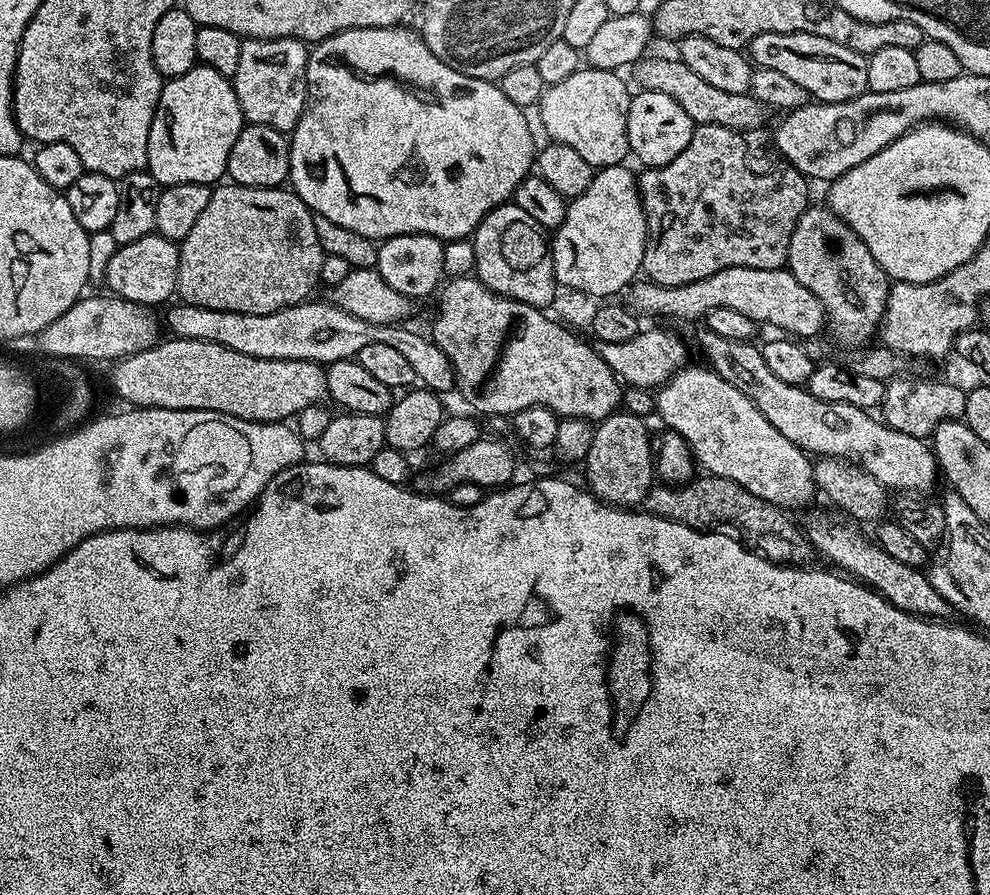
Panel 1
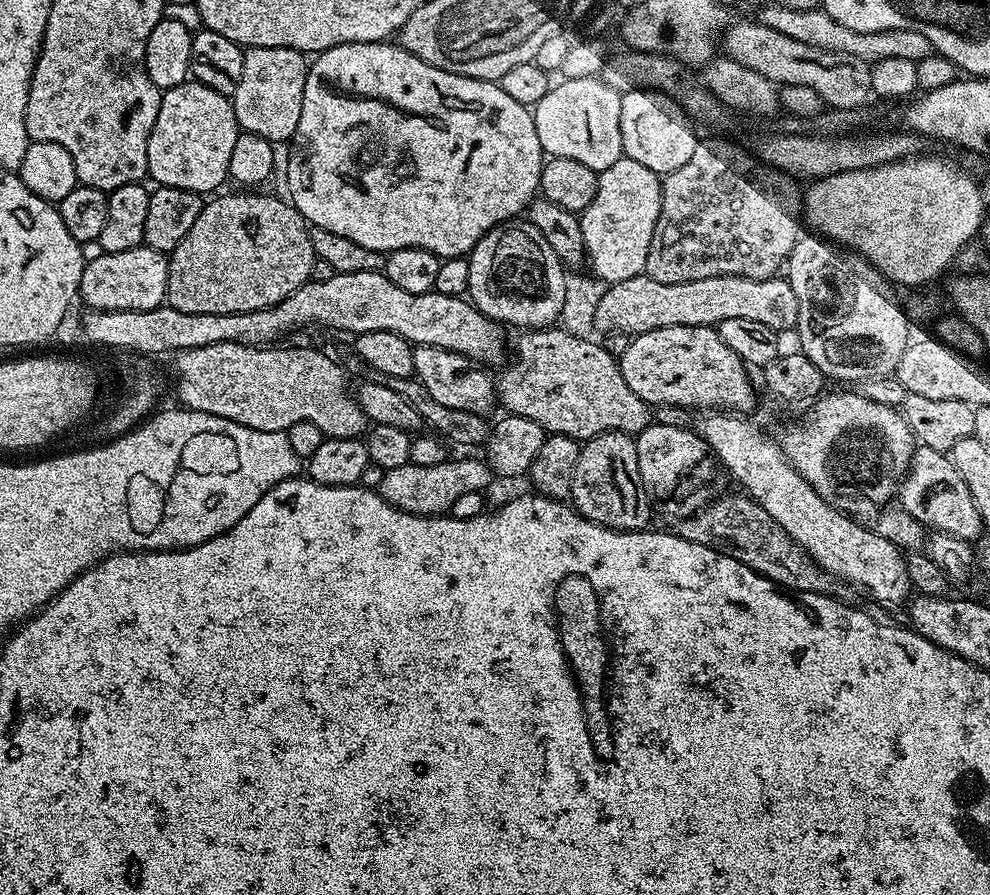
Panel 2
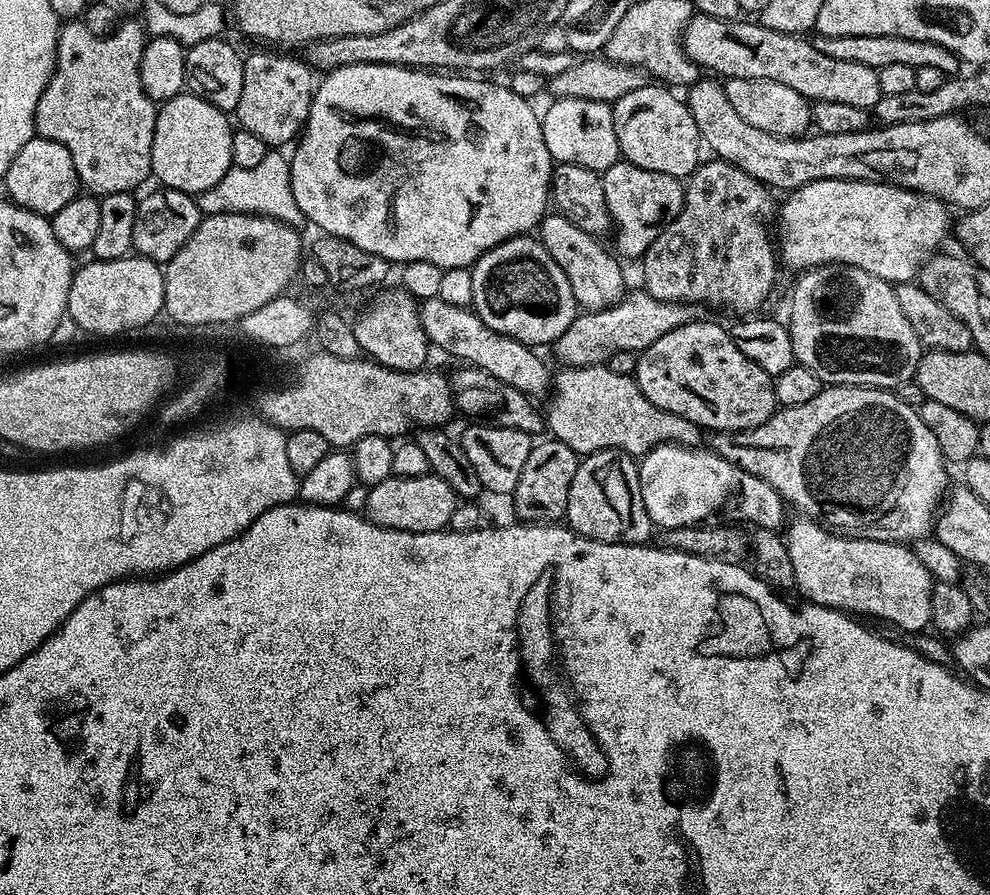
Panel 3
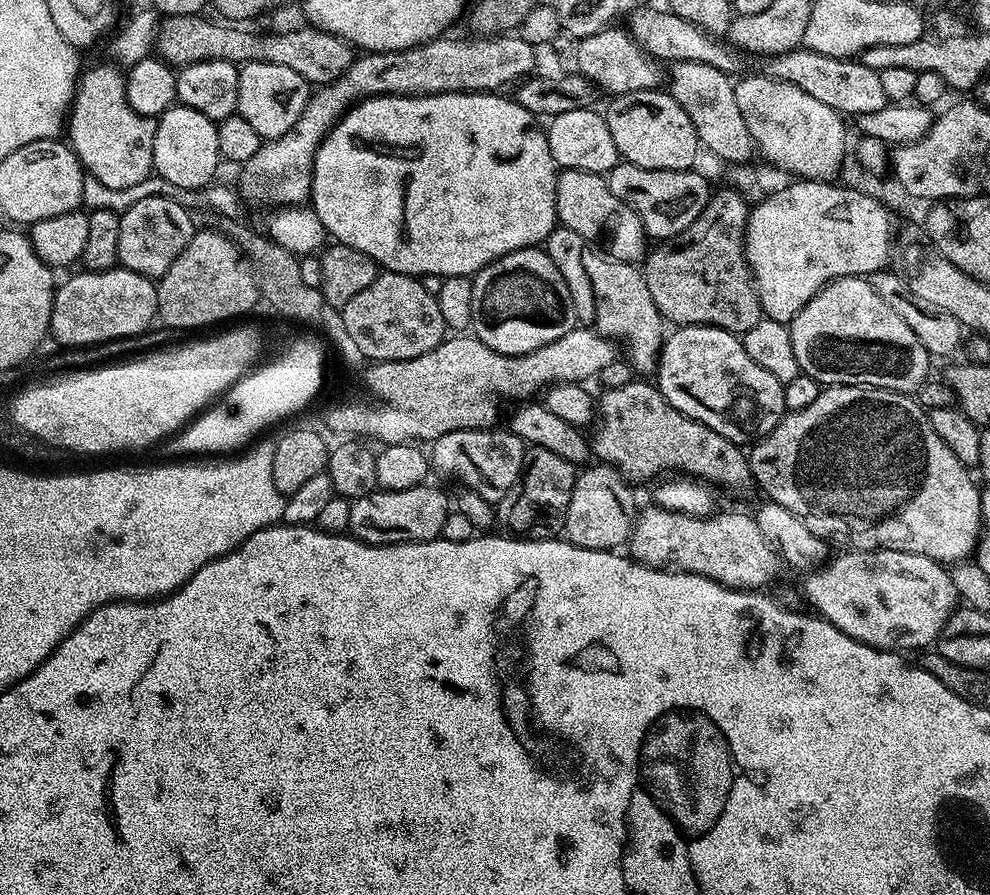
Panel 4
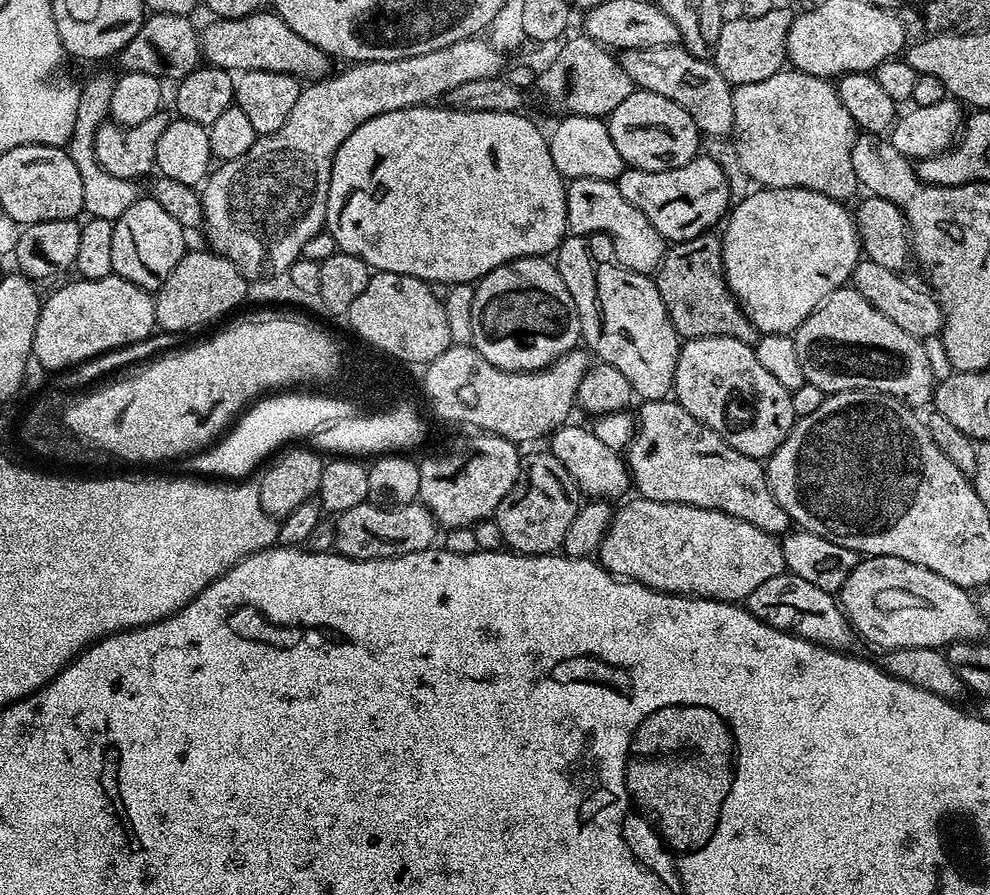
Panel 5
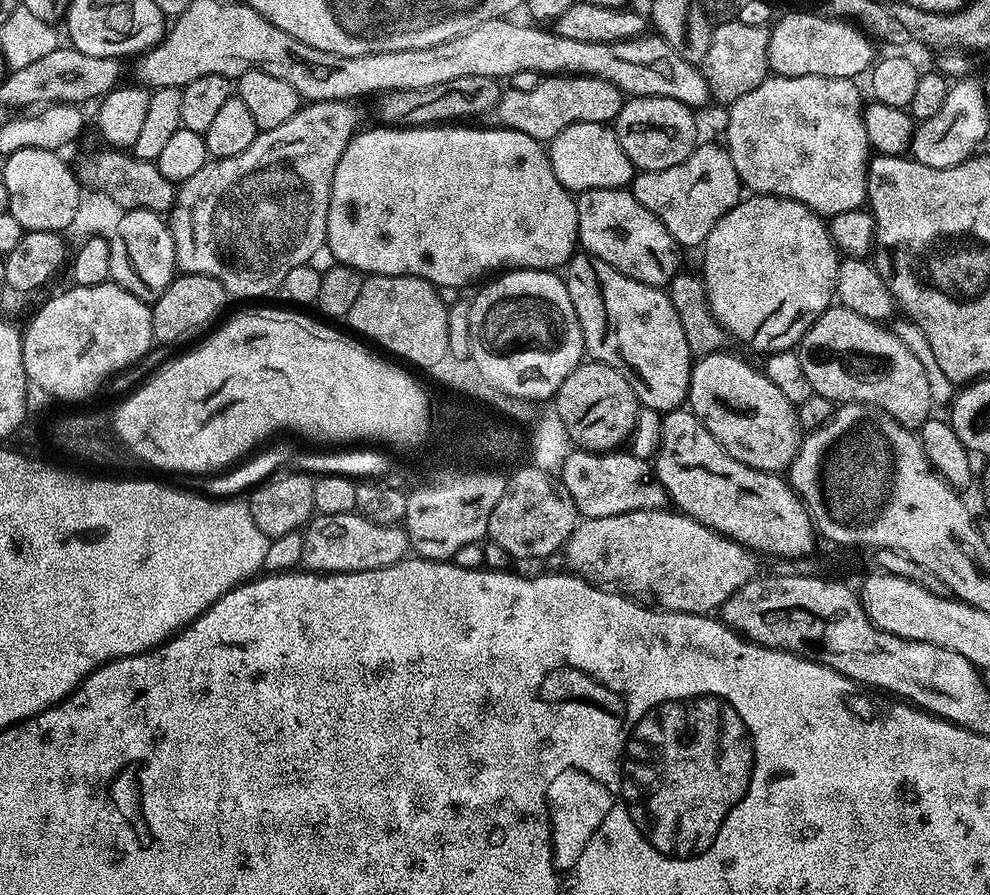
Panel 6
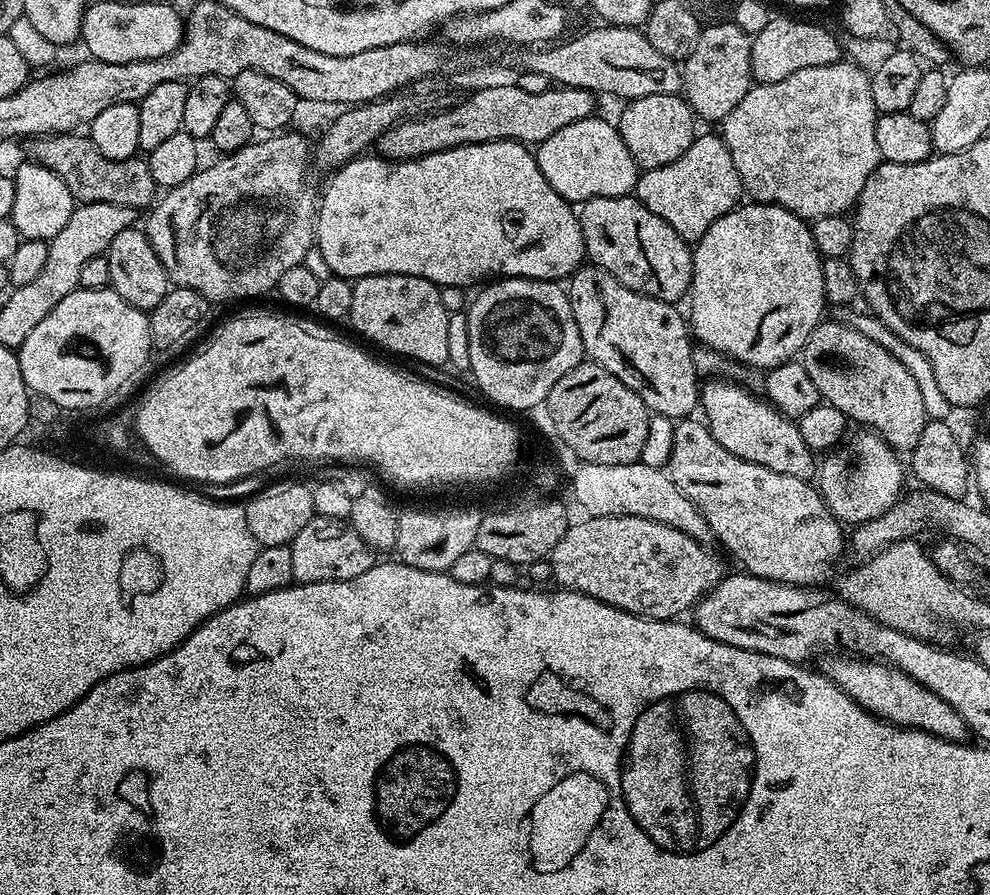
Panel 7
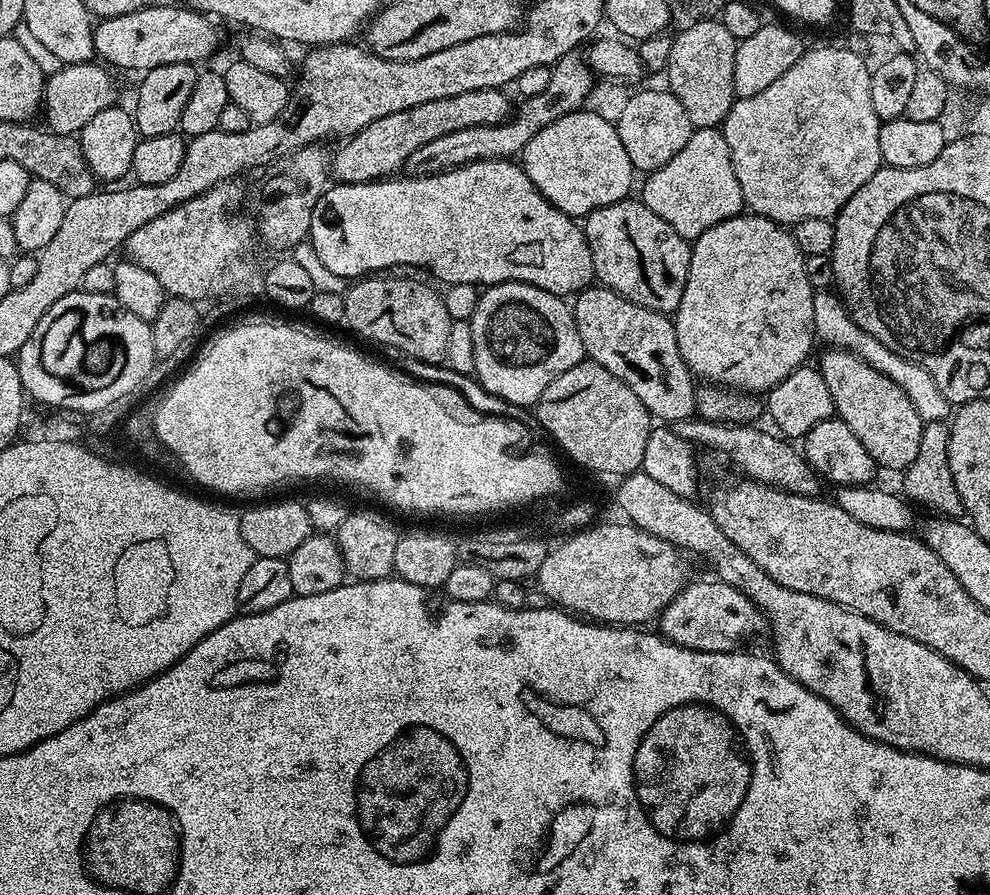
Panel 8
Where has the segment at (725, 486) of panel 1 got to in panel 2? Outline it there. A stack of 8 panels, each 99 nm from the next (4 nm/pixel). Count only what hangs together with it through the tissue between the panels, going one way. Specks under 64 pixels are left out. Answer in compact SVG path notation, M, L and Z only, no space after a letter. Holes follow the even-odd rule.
M747 494L740 496L720 496L713 504L708 504L697 516L685 515L674 525L676 535L690 542L698 542L707 548L716 548L730 558L750 566L758 574L774 581L777 587L799 594L802 592L823 593L844 603L855 603L860 590L855 584L838 579L837 576L823 571L817 563L797 543L786 530L766 514L757 500Z

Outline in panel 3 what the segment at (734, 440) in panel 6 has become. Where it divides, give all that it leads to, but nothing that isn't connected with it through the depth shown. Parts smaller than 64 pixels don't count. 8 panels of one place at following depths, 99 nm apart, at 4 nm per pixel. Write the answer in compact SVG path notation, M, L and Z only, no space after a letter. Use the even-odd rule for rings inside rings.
M703 318L678 326L678 330L670 330L670 334L662 334L658 342L639 353L634 379L642 394L646 394L654 406L694 422L701 430L745 432L754 426L762 426L762 422L769 420L778 408L773 377L768 376L762 366L754 366L754 362L750 362L750 358L746 358L746 354L734 346L731 331L727 327L711 324Z

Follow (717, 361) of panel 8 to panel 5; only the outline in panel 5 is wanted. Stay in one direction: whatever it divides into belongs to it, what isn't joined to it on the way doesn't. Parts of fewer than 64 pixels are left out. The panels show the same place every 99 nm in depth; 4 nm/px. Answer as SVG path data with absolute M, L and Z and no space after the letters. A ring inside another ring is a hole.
M760 186L755 190L757 192L735 201L723 225L722 258L726 282L757 333L791 336L806 318L810 318L810 314L814 314L822 301L851 281L854 266L862 258L860 236L856 233L856 221L847 203L805 188Z

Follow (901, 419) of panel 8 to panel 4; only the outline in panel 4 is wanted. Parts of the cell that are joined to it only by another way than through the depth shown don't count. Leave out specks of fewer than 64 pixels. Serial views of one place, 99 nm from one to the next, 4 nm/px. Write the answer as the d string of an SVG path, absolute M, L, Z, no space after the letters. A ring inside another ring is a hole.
M863 276L831 280L818 294L814 294L814 298L810 298L810 302L806 302L806 306L802 306L802 310L798 310L790 322L788 333L790 342L794 342L794 358L798 358L801 373L814 378L822 386L859 384L861 388L885 388L891 392L915 394L930 376L930 357L918 334L902 322L902 317L888 303L882 302L871 279Z

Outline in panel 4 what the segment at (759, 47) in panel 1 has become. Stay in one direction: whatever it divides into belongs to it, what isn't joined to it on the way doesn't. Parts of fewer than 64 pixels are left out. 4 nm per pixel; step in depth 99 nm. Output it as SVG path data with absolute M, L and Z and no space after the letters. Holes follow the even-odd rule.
M640 8L626 23L627 31L633 40L657 61L663 62L706 62L706 66L714 66L714 70L722 70L735 74L743 66L745 57L741 49L733 48L731 43L706 34L694 26L694 22L686 22L686 18L678 18L670 10L659 12L656 8ZM801 46L793 52L767 57L766 64L767 75L773 80L789 80L791 84L797 84L802 90L806 90L806 94L814 94L818 102L830 106L848 118L874 114L889 103L882 90L880 73L870 70L870 66L860 63L856 58L839 60L826 54L811 52L810 49Z

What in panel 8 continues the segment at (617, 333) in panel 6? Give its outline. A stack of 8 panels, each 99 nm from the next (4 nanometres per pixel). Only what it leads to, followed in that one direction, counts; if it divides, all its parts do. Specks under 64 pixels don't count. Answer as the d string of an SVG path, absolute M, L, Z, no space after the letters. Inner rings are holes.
M589 286L584 291L575 293L572 316L576 320L578 334L582 338L585 357L593 360L598 366L610 370L614 378L622 378L622 382L626 382L626 386L630 386L630 390L634 390L634 394L642 398L642 402L657 421L684 420L695 413L694 377L678 350L675 323L665 313L646 310L646 306L638 306L609 288Z

